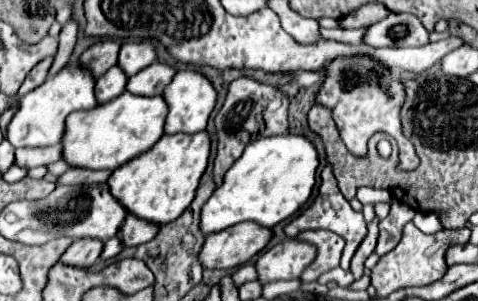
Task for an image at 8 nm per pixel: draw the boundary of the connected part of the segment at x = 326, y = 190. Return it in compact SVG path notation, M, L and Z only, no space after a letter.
M326 163L326 167L322 169L322 183L320 183L320 189L318 189L316 199L314 199L296 219L292 219L292 221L284 227L284 233L286 233L286 237L292 239L292 237L296 237L298 233L308 231L308 229L328 229L328 231L334 231L336 235L340 235L340 237L346 241L346 247L344 247L344 251L342 251L340 267L342 267L344 271L350 271L350 259L352 259L354 251L358 249L360 241L362 241L364 235L366 235L366 221L364 221L364 215L362 215L360 211L354 211L354 209L350 207L348 199L340 193L330 163Z

